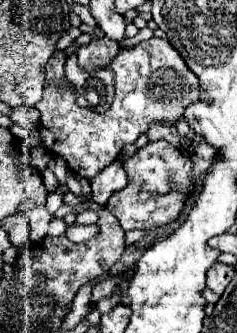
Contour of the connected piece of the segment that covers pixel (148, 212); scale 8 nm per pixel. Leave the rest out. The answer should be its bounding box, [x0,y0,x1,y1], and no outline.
[107,142,195,230]

